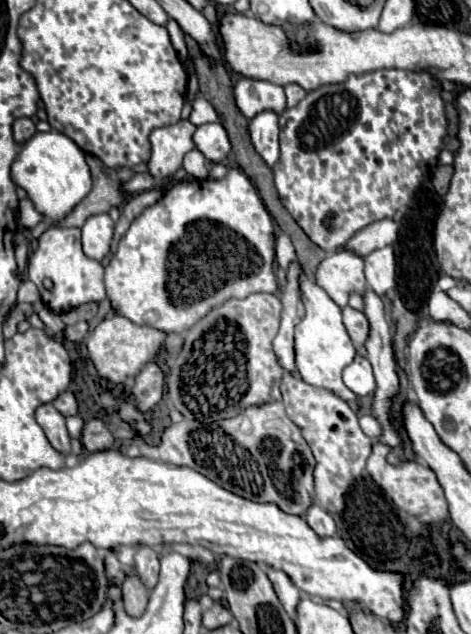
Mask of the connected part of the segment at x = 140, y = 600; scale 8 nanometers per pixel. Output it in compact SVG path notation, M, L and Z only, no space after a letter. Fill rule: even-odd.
M135 575L123 579L123 603L127 615L131 617L141 617L147 607L147 591L143 589L143 583Z

